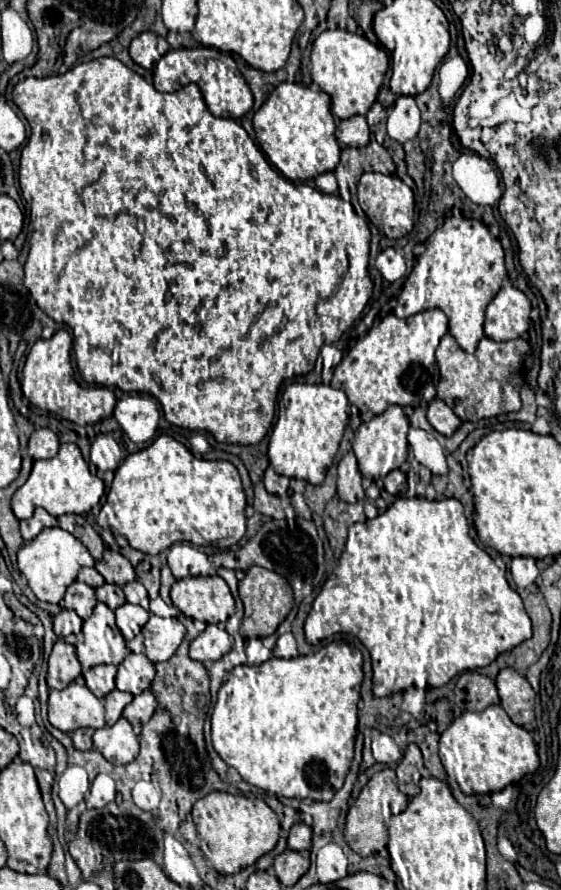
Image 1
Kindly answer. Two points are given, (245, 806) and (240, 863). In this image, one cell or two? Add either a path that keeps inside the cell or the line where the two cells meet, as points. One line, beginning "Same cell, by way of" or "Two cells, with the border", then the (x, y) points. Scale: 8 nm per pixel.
Same cell, by way of (238, 832)

